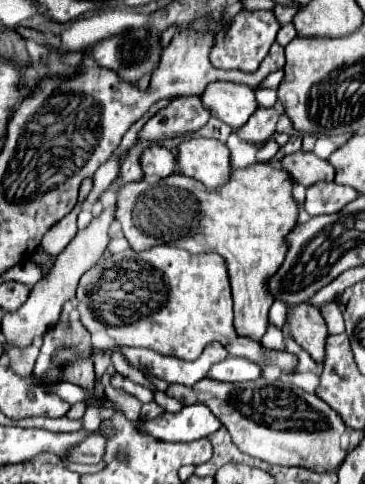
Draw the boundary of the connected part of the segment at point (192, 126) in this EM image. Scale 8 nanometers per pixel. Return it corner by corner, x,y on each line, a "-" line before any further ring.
179,96
145,124
139,140
163,140
195,132
205,126
209,118
211,112
201,104
201,96

